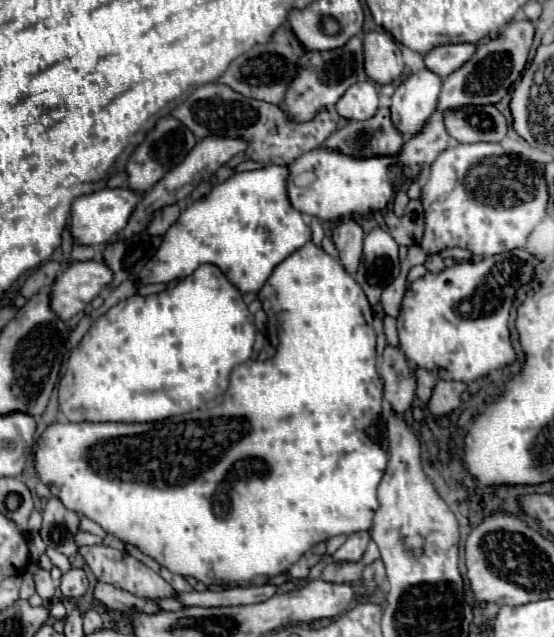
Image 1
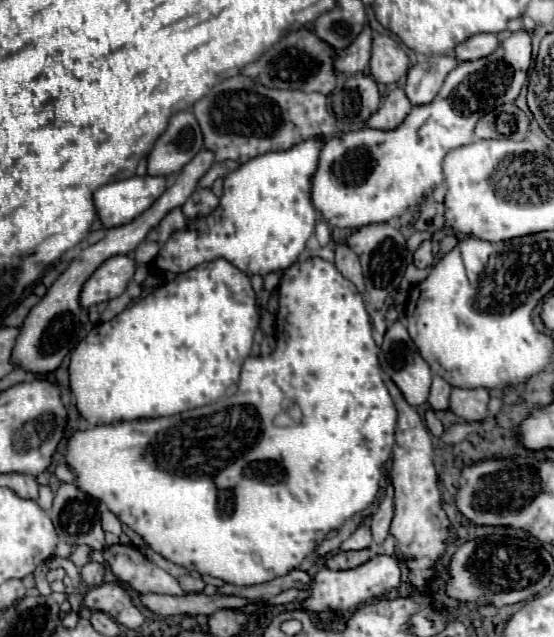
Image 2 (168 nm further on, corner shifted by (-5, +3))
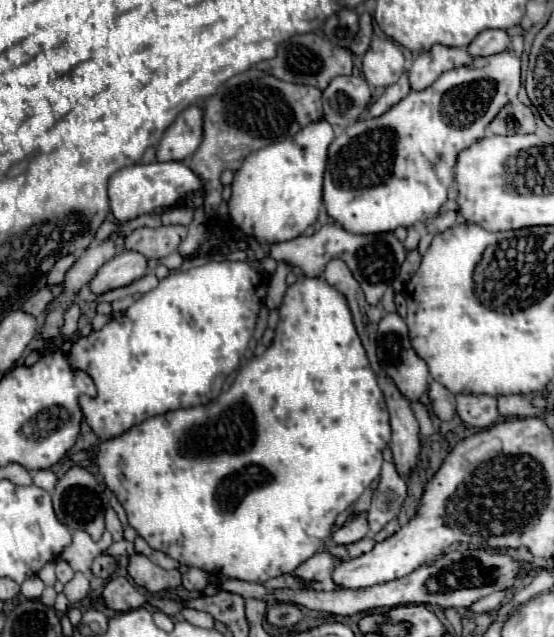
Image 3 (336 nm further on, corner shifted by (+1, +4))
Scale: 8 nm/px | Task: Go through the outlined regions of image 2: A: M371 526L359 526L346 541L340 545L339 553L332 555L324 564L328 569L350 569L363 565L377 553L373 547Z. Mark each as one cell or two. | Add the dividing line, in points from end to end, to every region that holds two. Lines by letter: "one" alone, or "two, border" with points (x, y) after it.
A: two, border (372, 547), (357, 550), (340, 550)

